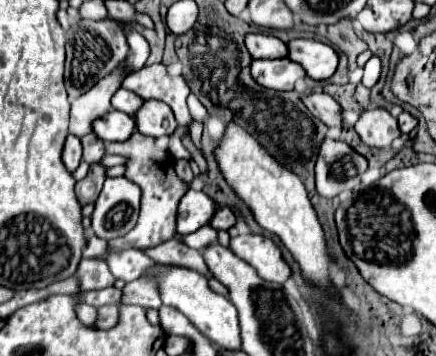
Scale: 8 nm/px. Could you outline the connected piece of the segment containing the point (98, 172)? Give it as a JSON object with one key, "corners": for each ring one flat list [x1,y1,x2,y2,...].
{"corners":[[99,161,99,163,93,163,91,165,91,169,89,169,89,173,87,173,85,179,77,181,75,195,77,195,77,201,81,205,93,203,97,199,97,193,101,191,101,185,103,185,103,181,107,177,105,173,107,173,107,167,103,167,101,161]]}

